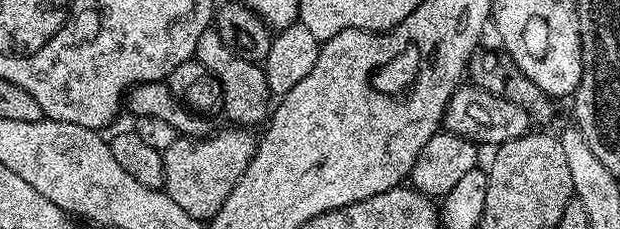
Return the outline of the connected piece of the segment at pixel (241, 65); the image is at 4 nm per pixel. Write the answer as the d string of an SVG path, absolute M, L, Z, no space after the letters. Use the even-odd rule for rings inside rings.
M214 28L205 29L200 35L200 43L196 43L194 57L212 71L212 75L218 77L218 82L222 88L222 108L221 112L226 113L226 117L231 126L234 127L255 127L261 126L269 118L272 112L272 94L268 87L265 68L257 61L240 59L224 39Z

